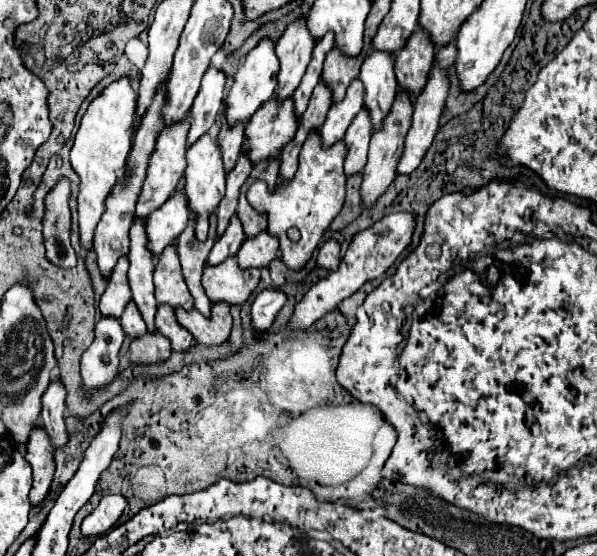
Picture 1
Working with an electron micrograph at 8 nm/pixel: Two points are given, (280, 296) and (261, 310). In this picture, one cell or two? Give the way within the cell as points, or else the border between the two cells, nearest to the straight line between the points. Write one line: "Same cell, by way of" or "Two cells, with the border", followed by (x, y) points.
Same cell, by way of (271, 307)

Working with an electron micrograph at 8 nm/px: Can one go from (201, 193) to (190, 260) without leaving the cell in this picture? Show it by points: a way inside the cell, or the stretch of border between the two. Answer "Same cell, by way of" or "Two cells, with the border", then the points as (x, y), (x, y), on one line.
Two cells, with the border (193, 216), (197, 219), (196, 237), (200, 241), (205, 241), (210, 228), (209, 216), (212, 213), (216, 213)

